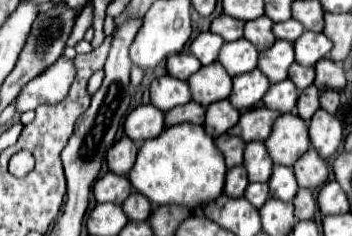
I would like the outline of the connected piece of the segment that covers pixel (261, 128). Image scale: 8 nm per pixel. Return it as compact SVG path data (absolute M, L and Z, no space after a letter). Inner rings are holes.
M255 107L241 113L239 123L229 131L243 141L265 141L271 135L273 123L279 117L279 111L267 107Z

